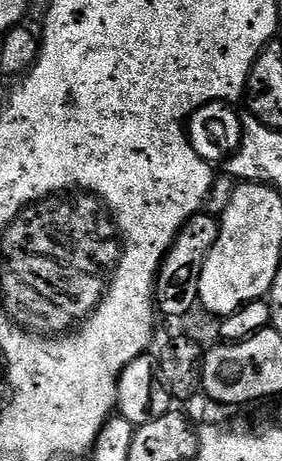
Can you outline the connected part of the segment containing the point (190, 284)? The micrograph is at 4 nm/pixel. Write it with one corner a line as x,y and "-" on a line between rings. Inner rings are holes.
200,211
183,224
183,230
175,237
175,242
163,257
159,273
155,276
155,299
160,314
183,317
191,308
196,308
199,300
199,280
205,259
217,243
219,221
212,214

